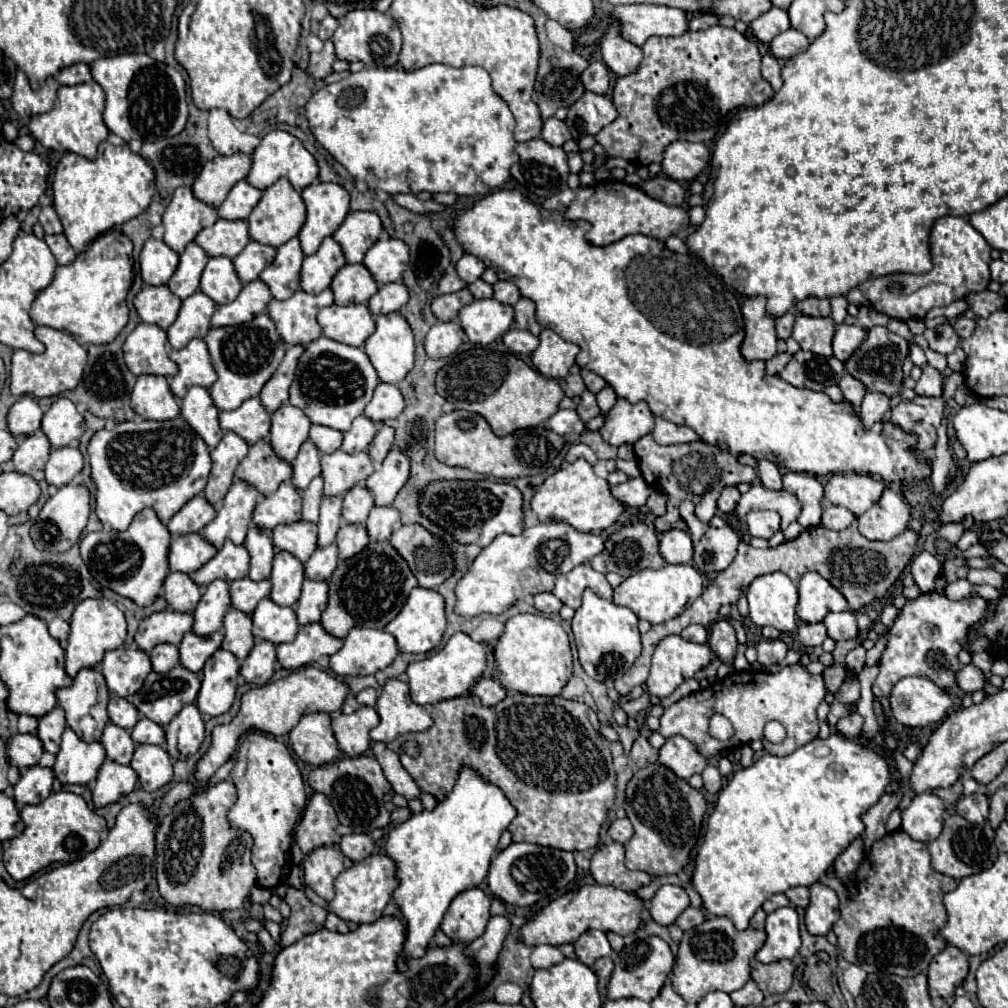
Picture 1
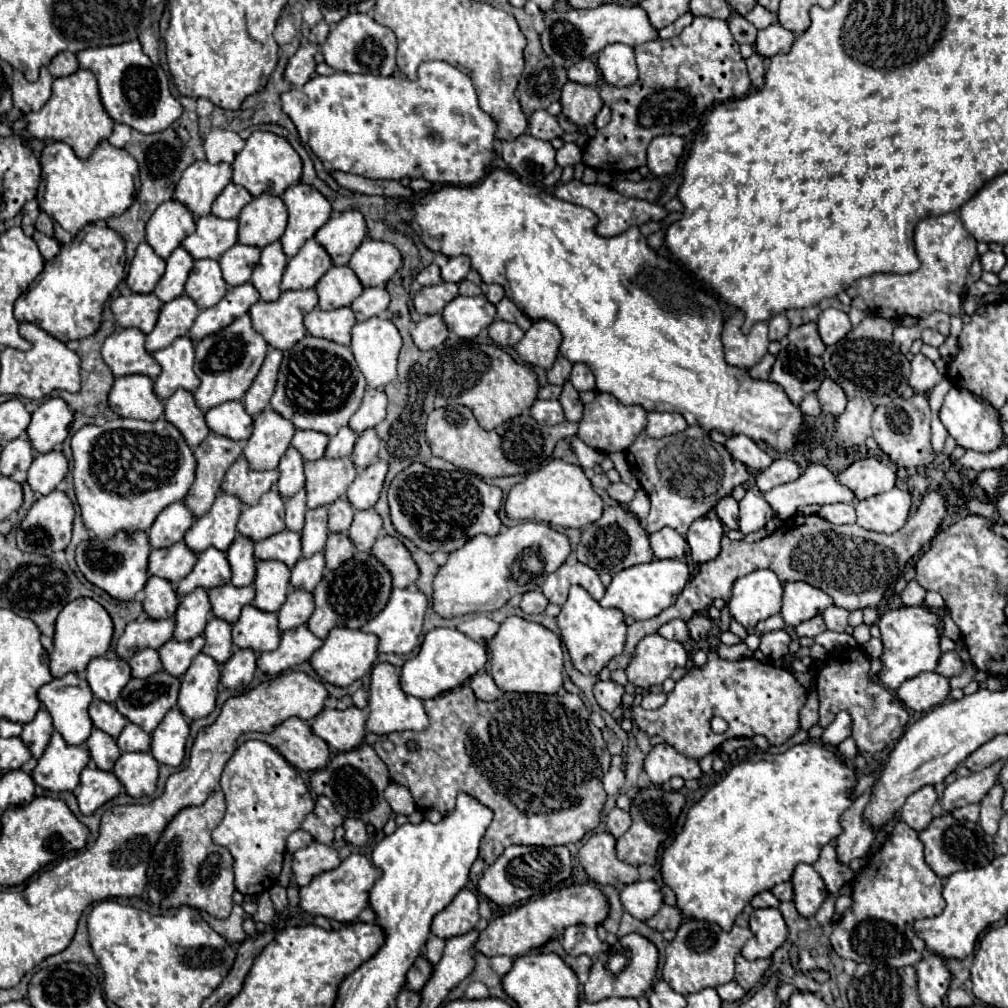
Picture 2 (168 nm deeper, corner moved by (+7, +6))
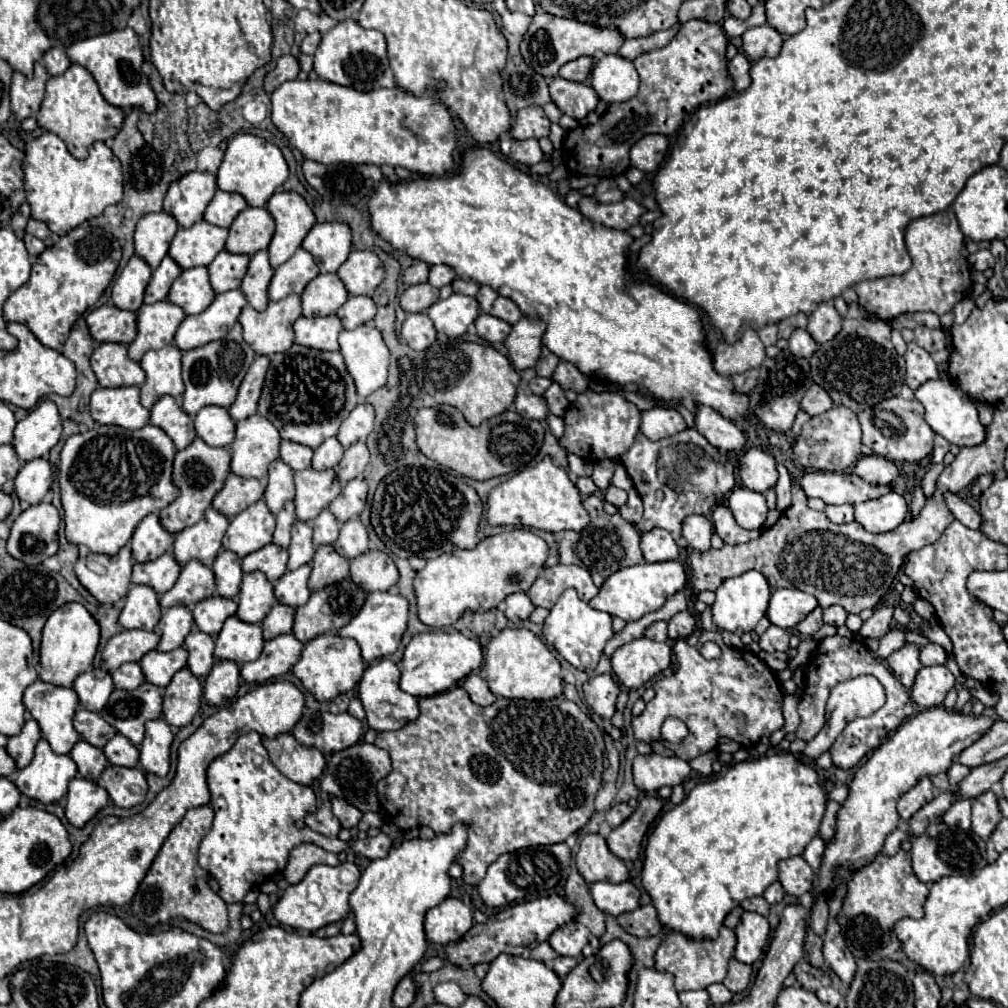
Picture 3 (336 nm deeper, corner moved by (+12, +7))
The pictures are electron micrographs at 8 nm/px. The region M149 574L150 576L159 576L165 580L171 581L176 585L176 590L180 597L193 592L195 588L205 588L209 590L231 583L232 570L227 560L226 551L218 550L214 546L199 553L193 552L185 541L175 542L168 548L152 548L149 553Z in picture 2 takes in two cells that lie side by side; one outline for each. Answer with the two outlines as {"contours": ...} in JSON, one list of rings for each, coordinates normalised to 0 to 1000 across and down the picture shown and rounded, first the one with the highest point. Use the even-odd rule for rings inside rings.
{"contours":[[[[184,537],[174,538],[167,544],[151,544],[148,549],[148,569],[178,578],[193,563],[195,549]]],[[[209,542],[197,549],[193,563],[175,579],[175,585],[181,592],[191,587],[193,583],[199,582],[207,585],[229,578],[229,573],[230,565],[224,547]]]]}

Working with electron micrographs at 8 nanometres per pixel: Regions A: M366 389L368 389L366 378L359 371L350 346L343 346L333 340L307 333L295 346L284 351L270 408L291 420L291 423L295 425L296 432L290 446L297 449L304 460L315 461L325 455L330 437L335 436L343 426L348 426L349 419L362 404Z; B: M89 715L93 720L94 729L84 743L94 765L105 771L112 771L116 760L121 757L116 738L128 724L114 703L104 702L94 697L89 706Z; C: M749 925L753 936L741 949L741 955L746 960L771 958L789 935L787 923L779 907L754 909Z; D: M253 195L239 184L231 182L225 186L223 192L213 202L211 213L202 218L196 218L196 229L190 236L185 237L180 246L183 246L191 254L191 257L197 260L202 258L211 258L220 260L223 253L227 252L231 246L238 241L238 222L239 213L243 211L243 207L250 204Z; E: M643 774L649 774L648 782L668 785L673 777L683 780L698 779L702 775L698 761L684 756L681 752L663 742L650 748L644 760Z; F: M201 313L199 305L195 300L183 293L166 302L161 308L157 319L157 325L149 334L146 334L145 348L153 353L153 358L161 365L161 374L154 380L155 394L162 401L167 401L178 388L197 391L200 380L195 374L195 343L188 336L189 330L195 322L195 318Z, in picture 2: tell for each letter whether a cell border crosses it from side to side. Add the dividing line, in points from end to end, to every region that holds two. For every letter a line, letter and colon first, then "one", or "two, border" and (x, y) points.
A: two, border (296, 429), (317, 429), (330, 436)
B: two, border (94, 727), (106, 731), (115, 738)
C: one
D: two, border (211, 213), (218, 217), (235, 219)
E: one
F: two, border (187, 335), (181, 335), (165, 347), (152, 352)

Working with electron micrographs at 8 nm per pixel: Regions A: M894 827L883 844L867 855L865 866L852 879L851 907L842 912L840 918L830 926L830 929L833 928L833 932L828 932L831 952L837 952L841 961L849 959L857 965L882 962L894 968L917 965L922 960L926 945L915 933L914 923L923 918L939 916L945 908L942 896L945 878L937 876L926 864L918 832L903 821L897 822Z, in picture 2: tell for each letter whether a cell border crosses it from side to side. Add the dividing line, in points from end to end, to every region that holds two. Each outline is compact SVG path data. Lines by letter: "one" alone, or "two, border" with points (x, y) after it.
A: one

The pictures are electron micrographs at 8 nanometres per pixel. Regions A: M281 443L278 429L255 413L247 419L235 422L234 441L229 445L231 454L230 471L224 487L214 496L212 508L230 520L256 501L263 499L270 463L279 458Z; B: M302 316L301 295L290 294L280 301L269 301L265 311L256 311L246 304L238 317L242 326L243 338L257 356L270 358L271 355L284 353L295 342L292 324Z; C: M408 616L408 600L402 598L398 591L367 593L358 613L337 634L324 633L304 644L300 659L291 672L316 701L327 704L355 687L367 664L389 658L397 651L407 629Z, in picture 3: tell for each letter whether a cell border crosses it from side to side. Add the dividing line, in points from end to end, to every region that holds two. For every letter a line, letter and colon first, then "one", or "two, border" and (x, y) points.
A: two, border (231, 473), (234, 472), (239, 477), (244, 478), (258, 478), (265, 483)
B: one
C: two, border (336, 634), (351, 638), (357, 644), (361, 659), (366, 664)

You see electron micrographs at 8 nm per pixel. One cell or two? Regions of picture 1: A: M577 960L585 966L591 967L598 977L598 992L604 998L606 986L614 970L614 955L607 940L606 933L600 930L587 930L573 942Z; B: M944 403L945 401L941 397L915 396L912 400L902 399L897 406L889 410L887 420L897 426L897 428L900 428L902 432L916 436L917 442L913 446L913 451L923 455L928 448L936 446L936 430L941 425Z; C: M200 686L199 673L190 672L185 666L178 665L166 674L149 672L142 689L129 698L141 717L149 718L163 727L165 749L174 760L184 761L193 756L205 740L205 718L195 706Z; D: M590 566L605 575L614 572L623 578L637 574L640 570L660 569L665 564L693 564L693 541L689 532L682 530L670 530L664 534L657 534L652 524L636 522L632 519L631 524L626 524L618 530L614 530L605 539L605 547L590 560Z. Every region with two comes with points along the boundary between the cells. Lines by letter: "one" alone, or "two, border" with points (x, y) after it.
A: two, border (611, 957), (599, 957), (592, 966)
B: one
C: two, border (194, 703), (188, 703), (163, 727)
D: two, border (658, 534), (658, 551), (667, 562)

